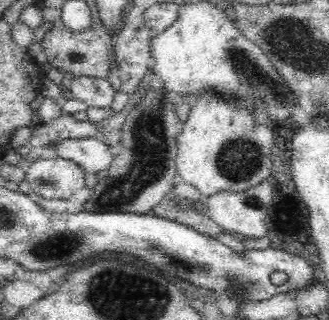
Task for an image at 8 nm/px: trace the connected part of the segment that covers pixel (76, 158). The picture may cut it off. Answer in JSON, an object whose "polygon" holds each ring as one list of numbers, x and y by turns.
{"polygon":[[96,138,71,139,56,144,57,157,77,163,85,173,96,175,108,171,117,154,111,145]]}

